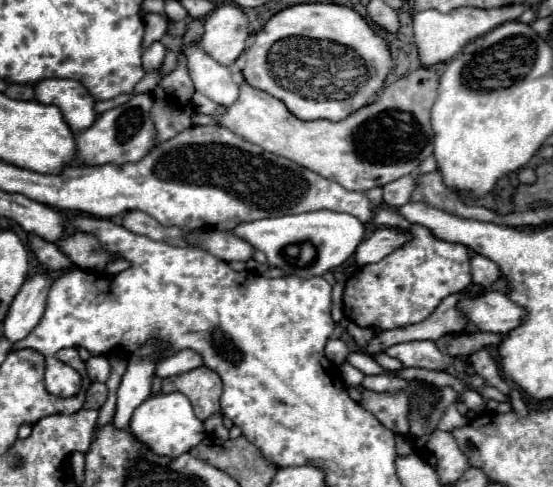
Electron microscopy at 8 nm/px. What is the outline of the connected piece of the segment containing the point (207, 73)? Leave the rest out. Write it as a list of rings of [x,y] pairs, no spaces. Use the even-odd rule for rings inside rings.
[[[200,43],[184,45],[188,75],[202,95],[212,99],[218,105],[232,105],[238,99],[238,83],[232,81],[230,69],[216,63]]]

